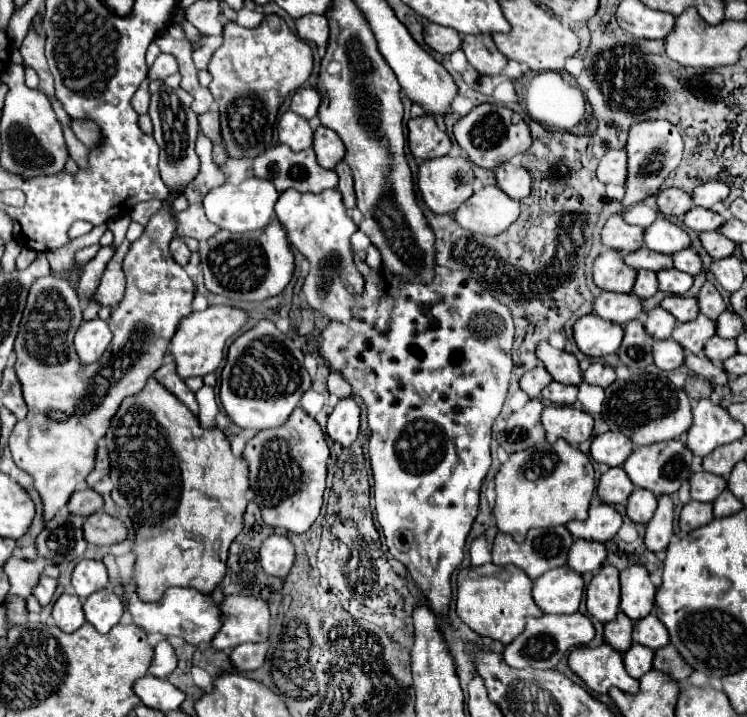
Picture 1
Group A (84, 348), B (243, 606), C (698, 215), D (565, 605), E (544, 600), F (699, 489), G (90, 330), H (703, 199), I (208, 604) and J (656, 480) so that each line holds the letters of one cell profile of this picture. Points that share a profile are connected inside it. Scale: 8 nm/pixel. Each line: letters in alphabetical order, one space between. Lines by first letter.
A G
B
C
D E
F
H
I
J

